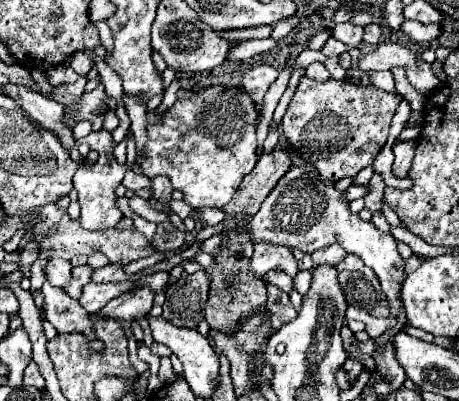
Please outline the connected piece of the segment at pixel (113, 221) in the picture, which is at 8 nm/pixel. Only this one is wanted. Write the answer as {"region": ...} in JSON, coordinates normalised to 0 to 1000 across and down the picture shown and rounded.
{"region":[[[220,322],[200,327],[192,339],[172,349],[174,357],[190,357],[196,374],[216,384],[209,411],[200,416],[174,416],[161,431],[161,471],[170,476],[170,501],[174,501],[174,561],[192,576],[231,576],[235,566],[253,566],[266,546],[268,534],[253,514],[253,486],[248,471],[266,456],[270,446],[270,426],[279,421],[279,411],[259,411],[246,387],[248,357],[242,332]]]}

